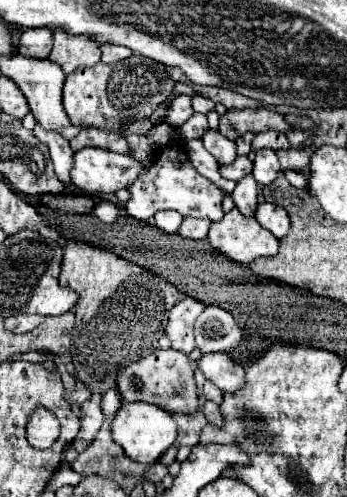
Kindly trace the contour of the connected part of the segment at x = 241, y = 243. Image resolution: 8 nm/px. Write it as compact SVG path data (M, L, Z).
M236 208L210 226L208 242L216 252L240 264L250 264L256 258L278 252L278 238L256 224L254 218L246 220Z

